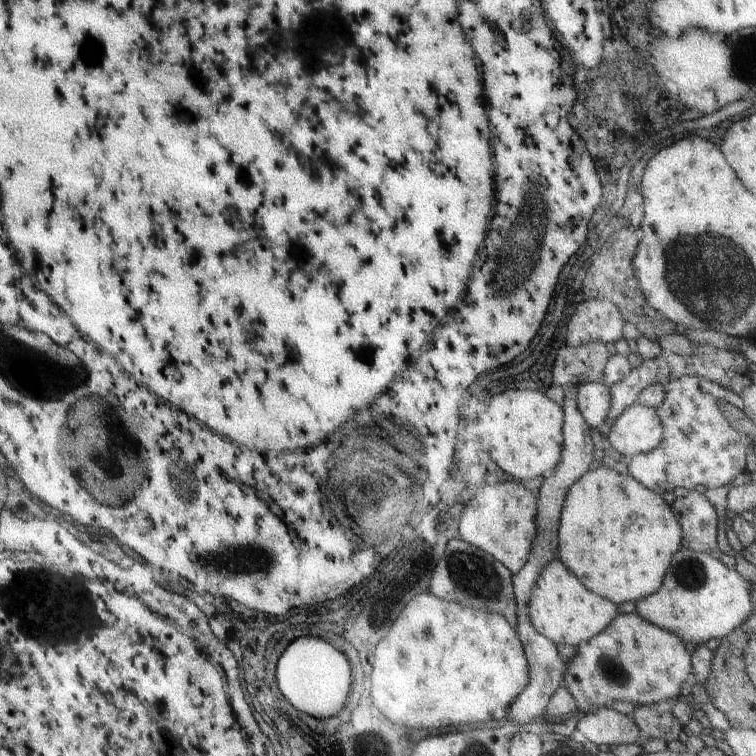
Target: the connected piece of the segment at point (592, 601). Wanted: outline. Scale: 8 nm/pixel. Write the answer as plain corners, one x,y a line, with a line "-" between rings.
552,559
538,574
529,592
527,616
533,628
553,644
577,647
597,636
615,616
618,605
590,592
559,562

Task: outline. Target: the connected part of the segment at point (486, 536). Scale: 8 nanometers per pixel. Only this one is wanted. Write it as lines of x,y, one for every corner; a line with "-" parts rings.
518,481
485,484
477,496
473,496
459,516
457,534
461,541
489,554
511,575
516,574
528,560
530,543
536,536
536,499

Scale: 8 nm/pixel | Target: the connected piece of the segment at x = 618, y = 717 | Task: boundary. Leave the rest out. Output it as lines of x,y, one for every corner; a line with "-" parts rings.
606,707
580,714
575,729
587,742
597,747
634,744
639,738
639,730
633,724
630,715
623,715

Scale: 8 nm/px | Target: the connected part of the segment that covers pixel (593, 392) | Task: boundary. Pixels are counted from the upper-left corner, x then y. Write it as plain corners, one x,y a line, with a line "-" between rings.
585,382
576,386
575,404
585,423
599,428
609,414
609,388
601,382

